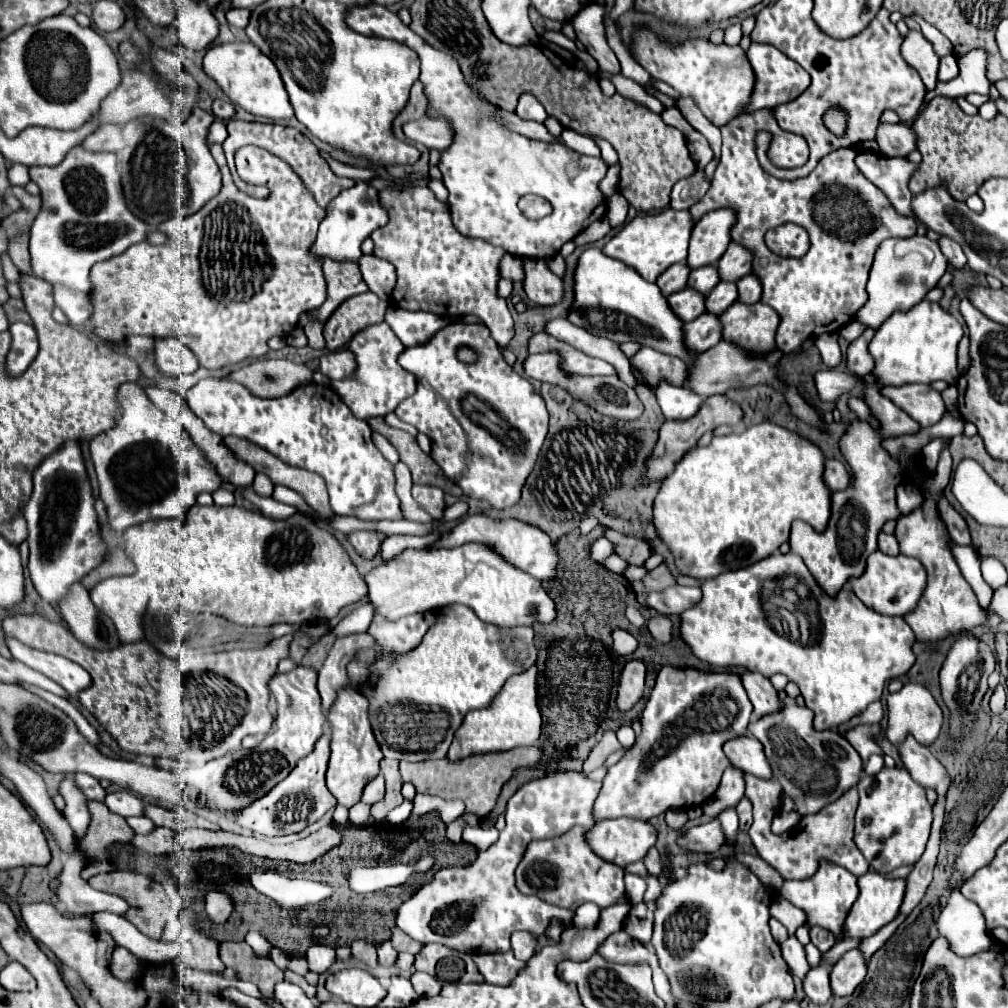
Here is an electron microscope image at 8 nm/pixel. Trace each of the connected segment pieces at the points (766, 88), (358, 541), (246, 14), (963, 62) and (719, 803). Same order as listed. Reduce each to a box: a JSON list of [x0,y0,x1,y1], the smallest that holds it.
[[748,41,810,113],[350,531,380,559],[226,9,250,29],[924,49,990,103],[702,765,744,817]]

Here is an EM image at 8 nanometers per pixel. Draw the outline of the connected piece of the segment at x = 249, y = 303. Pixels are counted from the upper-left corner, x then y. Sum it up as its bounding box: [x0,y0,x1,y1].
[84,143,326,369]

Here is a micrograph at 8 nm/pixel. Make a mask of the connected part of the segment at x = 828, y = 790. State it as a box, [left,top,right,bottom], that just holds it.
[750,707,862,815]

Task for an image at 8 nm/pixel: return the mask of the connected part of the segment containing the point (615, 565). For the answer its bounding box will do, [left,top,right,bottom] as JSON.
[602,555,628,573]

